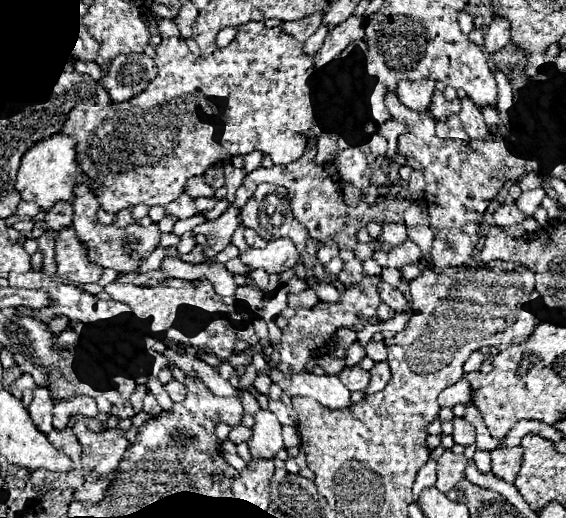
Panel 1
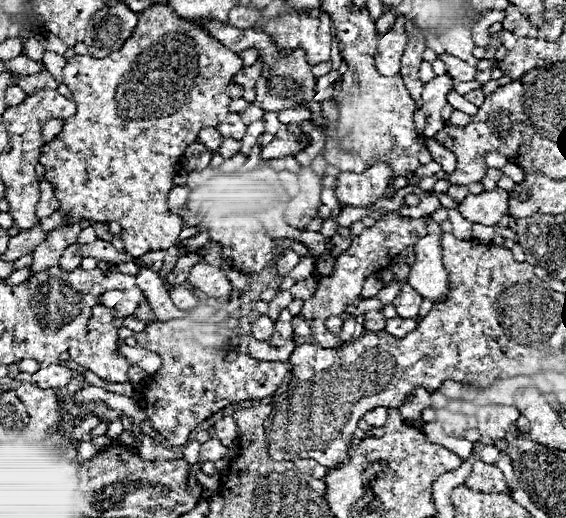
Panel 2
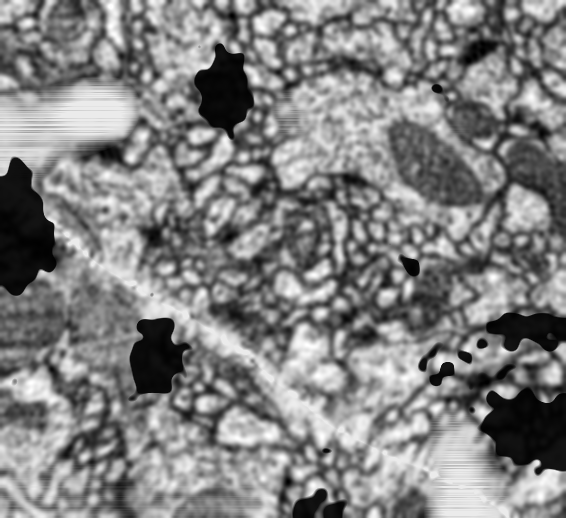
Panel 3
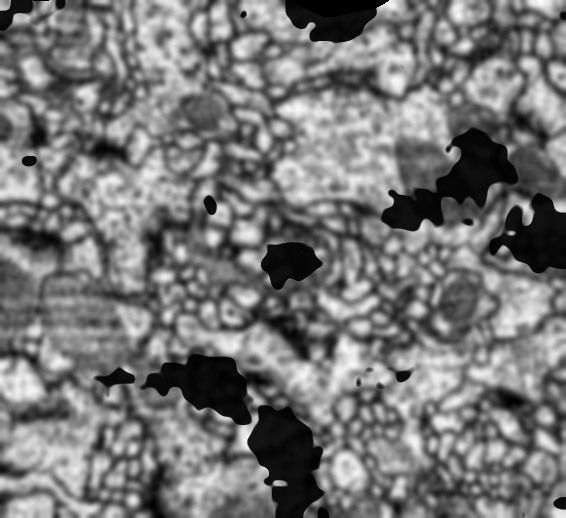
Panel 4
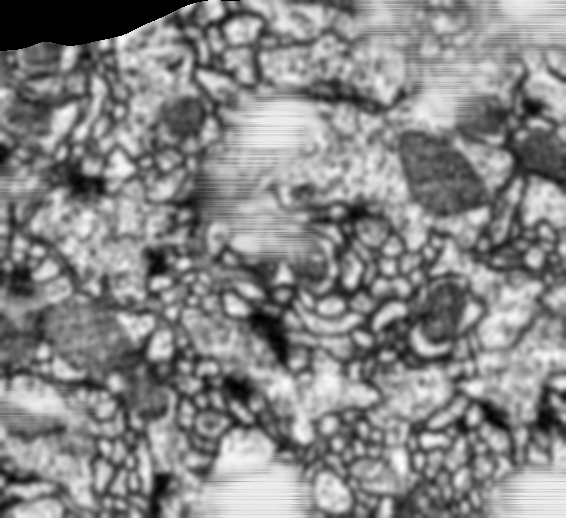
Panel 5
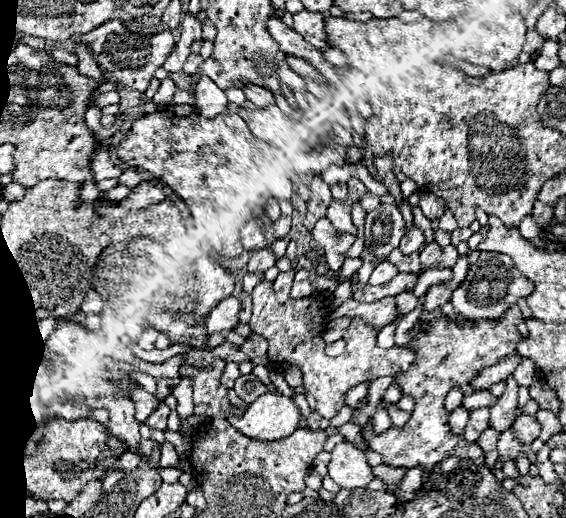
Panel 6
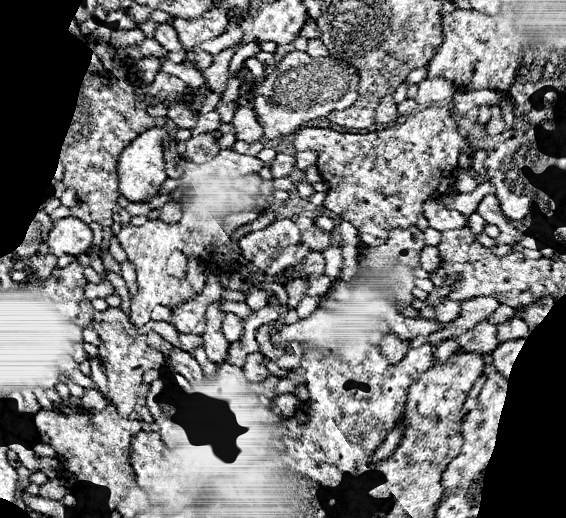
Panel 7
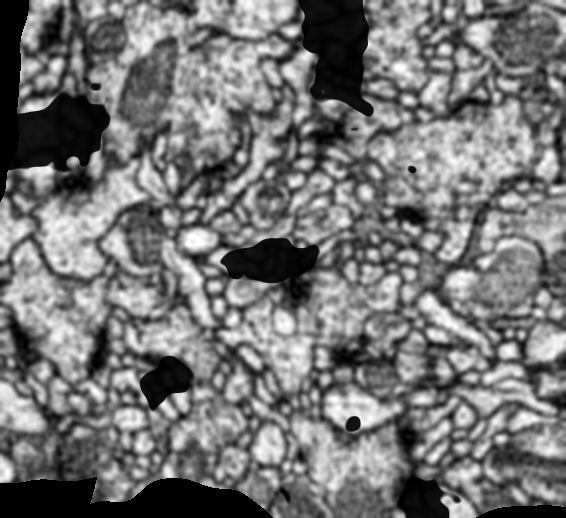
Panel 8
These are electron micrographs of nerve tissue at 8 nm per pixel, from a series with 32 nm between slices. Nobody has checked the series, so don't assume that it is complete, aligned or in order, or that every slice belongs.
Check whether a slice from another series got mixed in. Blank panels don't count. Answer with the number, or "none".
none

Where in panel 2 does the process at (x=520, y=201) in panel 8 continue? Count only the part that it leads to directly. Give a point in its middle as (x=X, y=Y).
(x=226, y=429)

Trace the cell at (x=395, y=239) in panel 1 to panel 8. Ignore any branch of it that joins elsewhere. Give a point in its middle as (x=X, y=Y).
(x=429, y=241)

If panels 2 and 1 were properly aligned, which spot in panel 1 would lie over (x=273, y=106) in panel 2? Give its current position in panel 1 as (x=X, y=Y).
(x=153, y=240)

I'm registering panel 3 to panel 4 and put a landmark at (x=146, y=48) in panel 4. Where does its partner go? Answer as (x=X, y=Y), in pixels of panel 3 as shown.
(x=158, y=29)

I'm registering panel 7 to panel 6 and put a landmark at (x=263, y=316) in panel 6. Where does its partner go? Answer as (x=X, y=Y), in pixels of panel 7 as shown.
(x=225, y=164)

